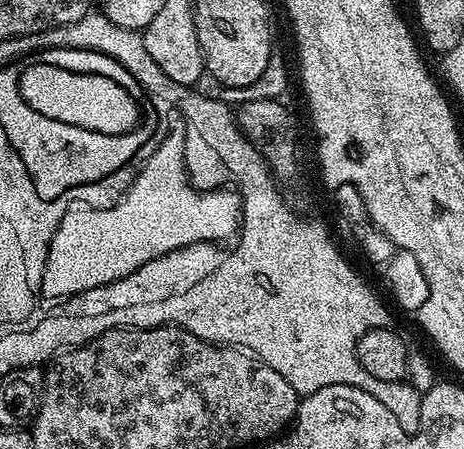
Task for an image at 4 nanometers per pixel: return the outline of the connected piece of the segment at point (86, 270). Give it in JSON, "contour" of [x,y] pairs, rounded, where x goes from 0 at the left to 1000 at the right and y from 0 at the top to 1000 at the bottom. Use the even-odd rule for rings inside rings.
{"contour":[[[388,256],[364,261],[366,290],[351,318],[343,318],[343,327],[334,339],[313,356],[308,372],[295,383],[295,394],[308,394],[313,412],[325,416],[325,408],[334,408],[343,416],[343,439],[278,439],[280,421],[269,428],[237,465],[190,468],[179,470],[175,479],[153,474],[127,497],[127,506],[116,512],[114,530],[106,543],[106,566],[97,579],[93,595],[93,621],[88,624],[86,659],[119,661],[116,666],[138,666],[159,659],[164,653],[196,648],[200,630],[205,641],[213,641],[213,626],[224,635],[248,630],[252,612],[256,621],[265,619],[272,606],[291,601],[291,577],[269,577],[265,563],[269,559],[291,559],[278,550],[291,550],[300,541],[308,546],[325,546],[321,555],[308,555],[304,568],[295,568],[295,577],[313,572],[313,563],[332,563],[334,570],[347,570],[360,561],[360,523],[399,523],[399,546],[420,541],[420,492],[425,492],[427,532],[431,528],[494,528],[494,519],[502,519],[502,510],[511,510],[511,439],[502,439],[502,430],[459,430],[459,439],[433,439],[429,425],[407,403],[405,383],[399,367],[356,367],[356,354],[369,354],[369,345],[377,350],[373,363],[399,363],[397,359],[397,303],[403,301],[403,283],[399,269]],[[313,528],[330,528],[330,537],[300,537]],[[256,590],[269,590],[269,604],[256,604]]]}

